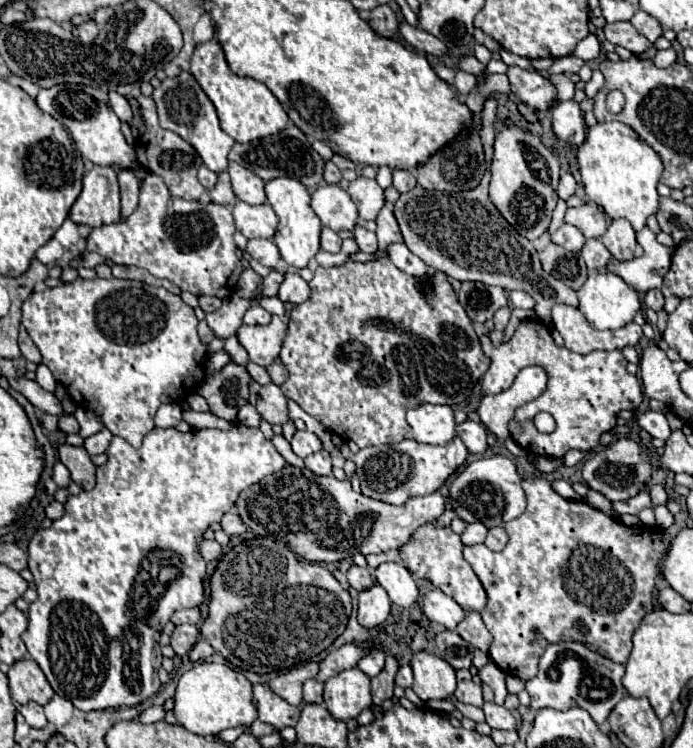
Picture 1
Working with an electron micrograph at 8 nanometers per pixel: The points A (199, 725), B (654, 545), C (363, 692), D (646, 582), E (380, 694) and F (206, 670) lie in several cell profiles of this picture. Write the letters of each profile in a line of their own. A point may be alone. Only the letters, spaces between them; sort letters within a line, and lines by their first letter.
A F
B D
C
E

